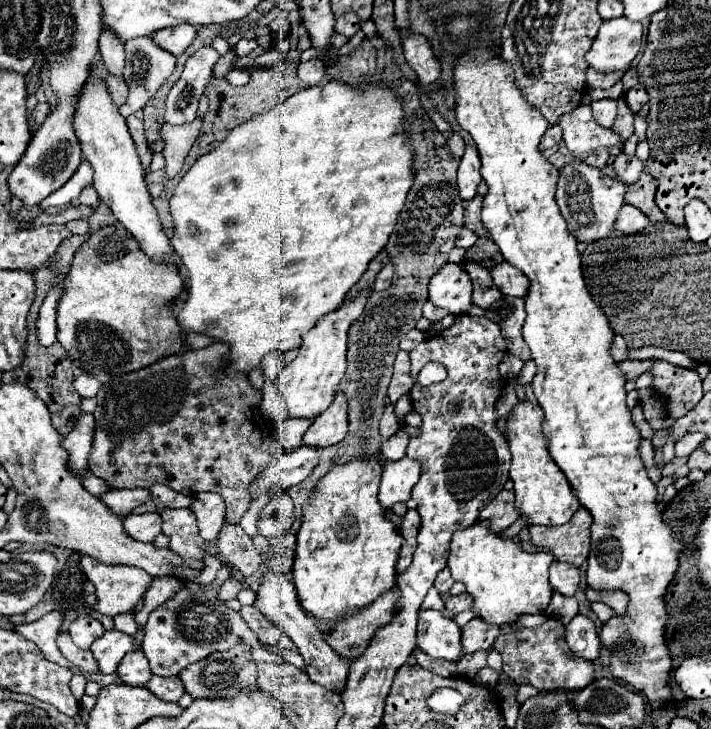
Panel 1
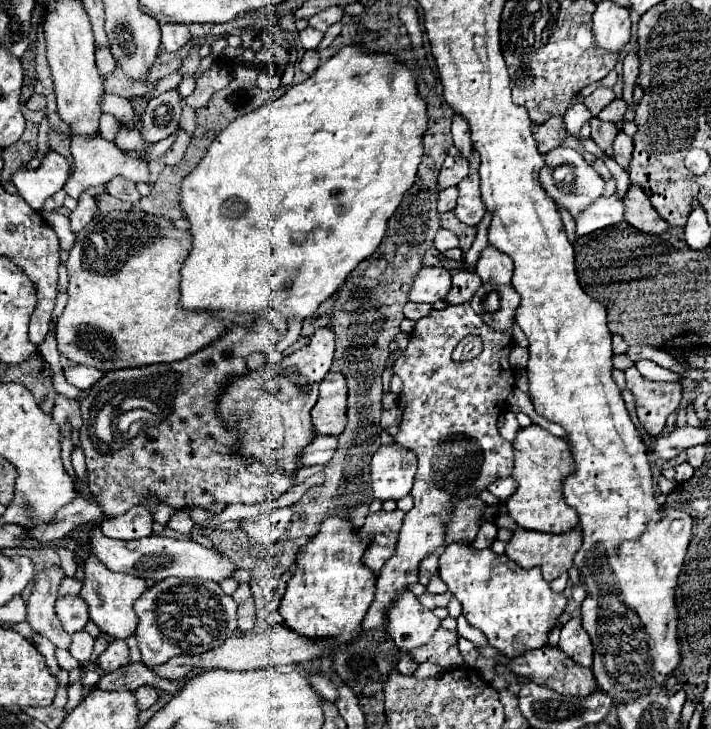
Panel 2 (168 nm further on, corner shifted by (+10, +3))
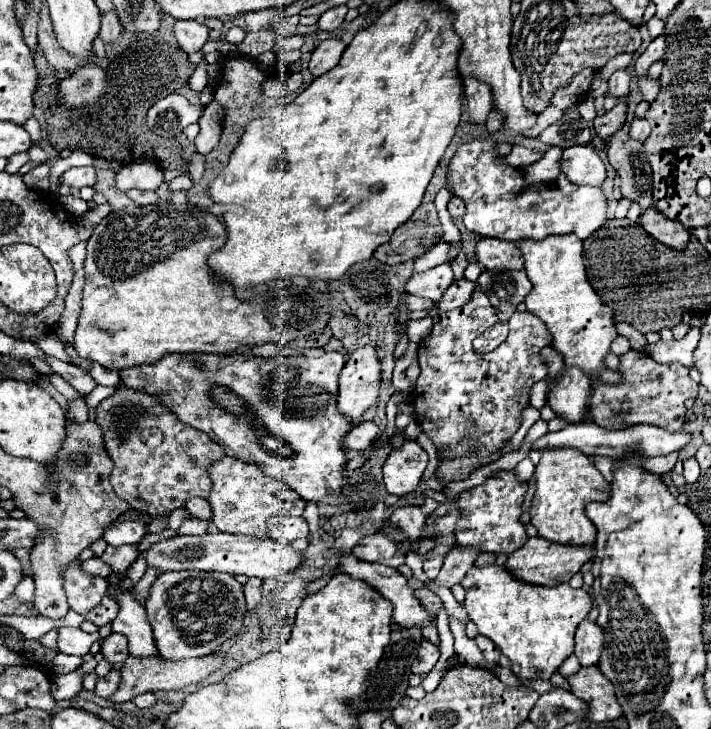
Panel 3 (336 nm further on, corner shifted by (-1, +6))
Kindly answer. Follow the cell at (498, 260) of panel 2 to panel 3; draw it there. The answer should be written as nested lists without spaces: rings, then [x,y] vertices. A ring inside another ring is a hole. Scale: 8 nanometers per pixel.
[[[480,238],[476,244],[476,260],[484,268],[506,268],[506,270],[522,270],[524,268],[524,258],[516,242],[504,242],[504,240],[494,240],[494,238]]]

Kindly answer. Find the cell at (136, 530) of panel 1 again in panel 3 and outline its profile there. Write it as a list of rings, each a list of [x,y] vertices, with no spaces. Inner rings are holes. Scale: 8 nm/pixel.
[[[124,520],[124,522],[112,522],[104,528],[102,538],[110,546],[122,546],[122,544],[136,544],[146,534],[146,524],[140,520]]]

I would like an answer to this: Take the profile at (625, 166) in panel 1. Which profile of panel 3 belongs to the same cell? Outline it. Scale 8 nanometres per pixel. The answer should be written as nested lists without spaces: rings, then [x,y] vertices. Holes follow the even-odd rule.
[[[634,118],[634,122],[630,124],[630,134],[632,138],[644,142],[650,136],[650,124],[646,118]]]

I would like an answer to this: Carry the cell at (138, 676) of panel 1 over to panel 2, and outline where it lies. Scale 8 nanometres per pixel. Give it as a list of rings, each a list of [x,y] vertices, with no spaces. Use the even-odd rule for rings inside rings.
[[[113,641],[113,643],[109,643],[105,653],[99,655],[97,663],[99,663],[99,667],[105,673],[111,673],[111,671],[117,671],[117,669],[129,665],[131,659],[129,659],[129,647],[127,647],[127,643],[125,641]]]

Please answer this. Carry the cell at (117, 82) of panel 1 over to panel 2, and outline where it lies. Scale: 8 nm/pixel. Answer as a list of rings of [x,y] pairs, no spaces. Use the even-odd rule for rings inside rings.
[[[109,47],[97,49],[95,59],[97,59],[97,69],[99,69],[101,77],[107,77],[107,75],[111,75],[115,71],[115,61],[113,61],[113,55],[111,55]]]

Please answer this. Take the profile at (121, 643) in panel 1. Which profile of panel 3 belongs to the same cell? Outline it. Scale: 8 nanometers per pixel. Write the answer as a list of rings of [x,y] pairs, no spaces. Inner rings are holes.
[[[58,628],[58,650],[64,654],[84,656],[96,640],[100,640],[98,632],[86,634],[80,628]]]

